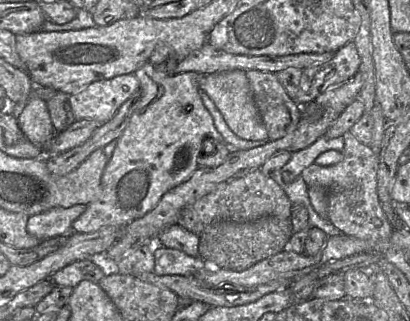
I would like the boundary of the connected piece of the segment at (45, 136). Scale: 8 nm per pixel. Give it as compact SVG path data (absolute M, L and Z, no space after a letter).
M28 99L22 112L16 118L26 139L45 150L56 135L45 100Z

